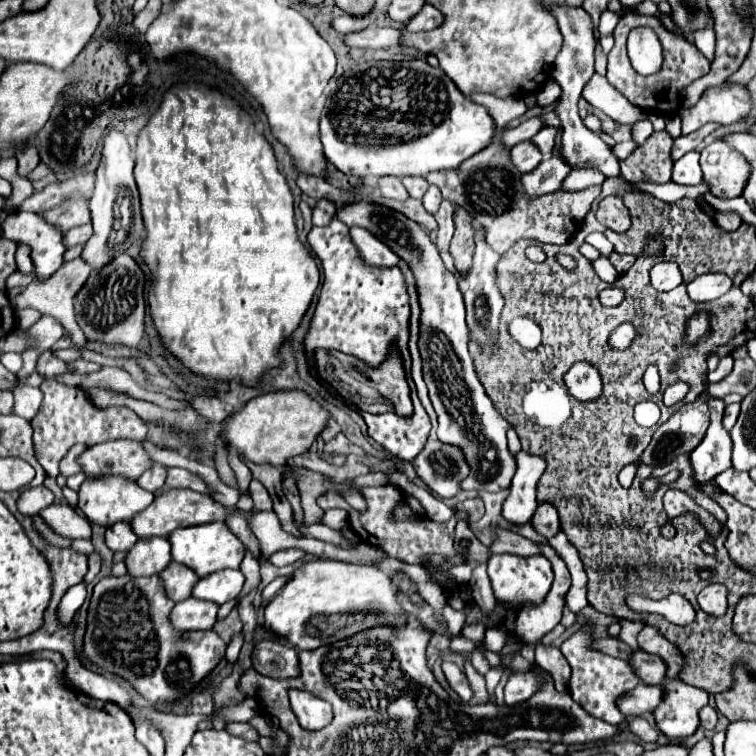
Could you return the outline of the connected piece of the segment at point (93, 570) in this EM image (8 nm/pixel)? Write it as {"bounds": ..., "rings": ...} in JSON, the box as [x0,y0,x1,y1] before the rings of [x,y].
{"bounds":[83,553,101,583],"rings":[[[91,553],[89,555],[89,571],[87,571],[83,583],[91,583],[95,579],[95,575],[99,573],[99,569],[101,569],[101,559],[99,559],[97,553]]]}

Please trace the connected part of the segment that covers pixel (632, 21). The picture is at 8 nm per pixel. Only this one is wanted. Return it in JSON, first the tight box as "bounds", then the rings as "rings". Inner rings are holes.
{"bounds":[607,13,709,113],"rings":[[[627,13],[619,25],[615,27],[613,31],[613,37],[615,37],[615,45],[613,49],[609,51],[609,65],[607,65],[607,81],[617,87],[633,105],[639,105],[641,109],[645,111],[659,111],[659,113],[675,113],[681,105],[681,99],[679,99],[679,89],[687,87],[689,83],[693,83],[695,79],[703,77],[707,71],[709,71],[709,59],[693,45],[689,43],[687,39],[683,39],[681,35],[673,35],[669,31],[665,31],[665,27],[661,25],[661,21],[657,17],[649,17],[648,15],[633,15],[633,13]],[[633,27],[651,27],[657,35],[659,35],[659,41],[663,45],[663,65],[657,73],[649,75],[649,77],[643,77],[639,75],[633,67],[631,67],[631,61],[627,57],[627,35]]]}

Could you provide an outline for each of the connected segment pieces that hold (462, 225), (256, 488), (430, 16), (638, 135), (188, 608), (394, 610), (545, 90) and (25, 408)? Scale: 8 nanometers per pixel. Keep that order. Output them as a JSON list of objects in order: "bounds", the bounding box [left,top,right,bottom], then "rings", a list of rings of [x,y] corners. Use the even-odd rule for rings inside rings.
[{"bounds":[451,207,475,275],"rings":[[[455,207],[453,221],[455,221],[455,235],[453,235],[453,241],[451,241],[451,255],[453,255],[453,259],[455,259],[455,267],[457,267],[463,275],[467,275],[467,271],[469,271],[469,267],[471,267],[473,249],[475,249],[471,215],[469,215],[465,209]]]},{"bounds":[249,479,273,511],"rings":[[[253,479],[249,485],[249,492],[254,502],[254,507],[257,511],[271,511],[273,510],[272,499],[266,488],[259,483],[259,481]]]},{"bounds":[407,5,443,31],"rings":[[[425,5],[417,15],[415,15],[415,19],[407,25],[407,31],[431,31],[431,29],[435,29],[435,27],[439,27],[441,23],[443,23],[443,13],[441,11],[437,11],[437,7],[433,7],[433,5]]]},{"bounds":[633,121,653,145],"rings":[[[649,121],[635,123],[635,127],[633,127],[633,135],[635,135],[635,143],[637,143],[637,145],[643,145],[645,139],[647,139],[651,133],[653,133],[653,127],[651,127]]]},{"bounds":[169,599,219,631],"rings":[[[185,599],[175,603],[173,611],[169,613],[169,623],[177,631],[205,631],[213,629],[219,605],[201,599]]]},{"bounds":[265,559,405,649],"rings":[[[331,559],[303,563],[265,605],[265,627],[275,635],[285,637],[295,649],[317,649],[325,643],[351,637],[377,623],[405,623],[405,611],[397,605],[395,591],[391,589],[391,577],[377,567]]]},{"bounds":[537,81,561,105],"rings":[[[547,81],[541,91],[537,91],[537,103],[539,105],[551,105],[561,97],[561,87],[555,81]]]},{"bounds":[11,385,43,419],"rings":[[[25,385],[11,390],[14,394],[13,413],[25,419],[33,419],[43,397],[39,388]]]}]

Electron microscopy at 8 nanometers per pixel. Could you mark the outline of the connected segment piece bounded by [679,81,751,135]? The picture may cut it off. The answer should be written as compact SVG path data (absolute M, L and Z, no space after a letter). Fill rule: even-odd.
M725 81L721 85L707 87L697 105L679 109L683 135L693 133L707 123L735 123L749 113L749 107L749 93L745 85Z

